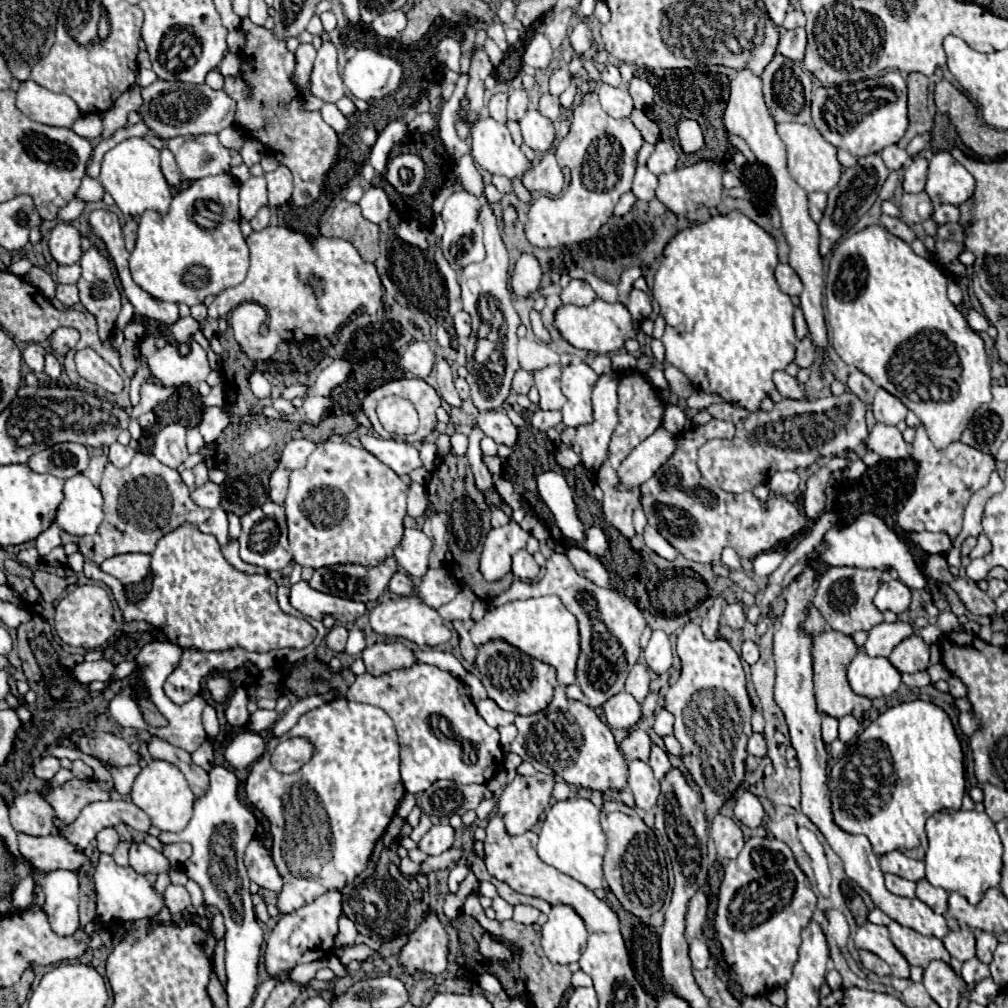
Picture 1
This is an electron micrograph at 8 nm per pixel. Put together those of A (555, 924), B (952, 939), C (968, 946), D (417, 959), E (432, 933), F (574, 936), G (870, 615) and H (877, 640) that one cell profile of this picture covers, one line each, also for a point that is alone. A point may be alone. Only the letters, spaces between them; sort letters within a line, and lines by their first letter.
A F
B C
D E
G
H

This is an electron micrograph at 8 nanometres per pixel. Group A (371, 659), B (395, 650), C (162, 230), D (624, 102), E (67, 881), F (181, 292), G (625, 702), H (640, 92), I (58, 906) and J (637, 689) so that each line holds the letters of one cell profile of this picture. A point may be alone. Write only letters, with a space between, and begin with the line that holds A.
A B
C F
D
E I
G
H
J

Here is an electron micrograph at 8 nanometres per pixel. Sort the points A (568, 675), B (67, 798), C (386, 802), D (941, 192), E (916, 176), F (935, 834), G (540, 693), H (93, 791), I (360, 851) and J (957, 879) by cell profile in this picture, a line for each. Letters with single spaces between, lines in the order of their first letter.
A
B H
C I
D
E
F J
G

